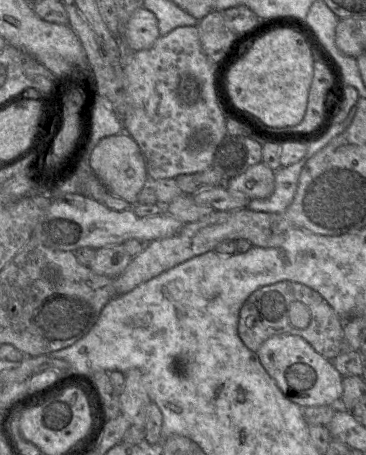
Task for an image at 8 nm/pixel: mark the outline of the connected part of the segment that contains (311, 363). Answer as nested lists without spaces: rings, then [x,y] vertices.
[[[281,334],[265,340],[257,351],[261,364],[282,393],[301,408],[309,406],[341,406],[343,376],[331,360],[319,354],[304,338]]]

